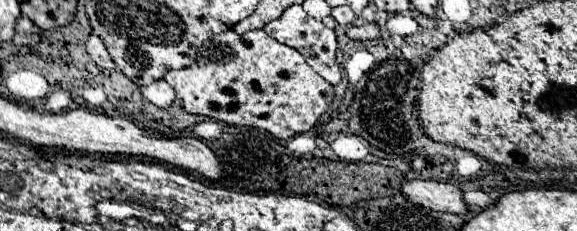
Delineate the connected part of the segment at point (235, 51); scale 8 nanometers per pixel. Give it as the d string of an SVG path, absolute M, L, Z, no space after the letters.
M230 28L222 34L216 34L200 46L192 66L170 70L164 80L174 88L186 112L210 116L226 124L262 128L280 140L290 140L296 134L308 132L334 100L334 88L306 64L304 56L286 44L276 42L264 30L238 34Z

